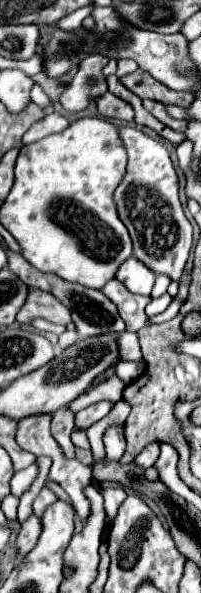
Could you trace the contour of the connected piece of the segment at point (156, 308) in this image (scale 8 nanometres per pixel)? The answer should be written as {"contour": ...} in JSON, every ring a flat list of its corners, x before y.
{"contour":[[163,294,161,298,152,299,152,301,149,302,149,306,146,306,145,312,147,312,148,316,157,315,159,312,165,312,169,306,169,302,171,302,171,296,169,296,169,294]]}

